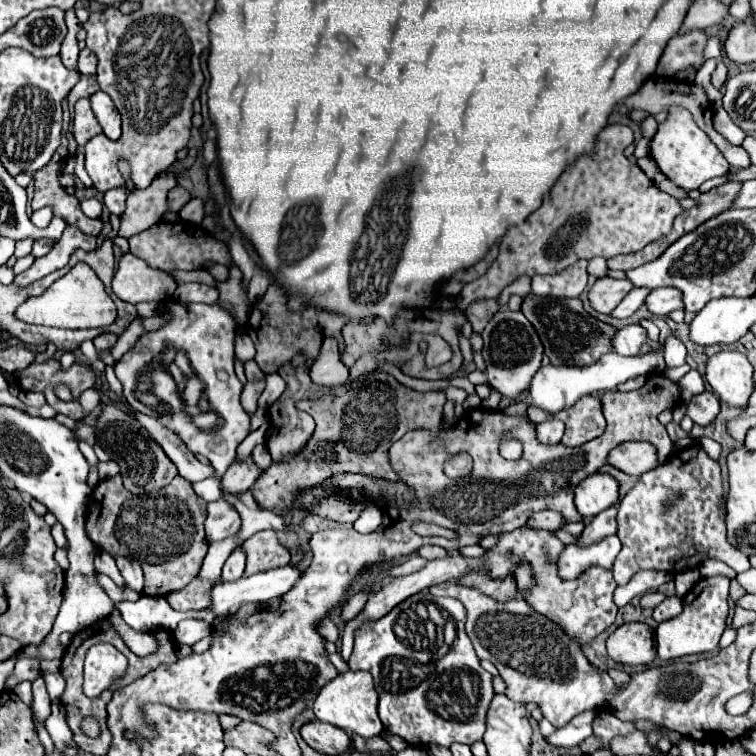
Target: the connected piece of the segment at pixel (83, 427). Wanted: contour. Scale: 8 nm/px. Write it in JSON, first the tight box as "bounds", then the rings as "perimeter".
{"bounds":[76,420,96,445],"perimeter":[[[83,420],[76,421],[77,423],[77,432],[76,435],[81,439],[87,442],[90,445],[96,444],[95,429],[85,423]]]}

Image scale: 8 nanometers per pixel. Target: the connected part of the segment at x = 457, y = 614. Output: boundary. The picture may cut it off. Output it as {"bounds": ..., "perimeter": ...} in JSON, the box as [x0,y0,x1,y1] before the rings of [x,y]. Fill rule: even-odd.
{"bounds":[349,590,495,748],"perimeter":[[[423,590],[423,592],[415,594],[415,596],[409,596],[409,598],[403,600],[401,604],[397,604],[397,606],[395,606],[387,616],[383,616],[381,620],[375,620],[375,622],[371,622],[371,624],[363,624],[363,628],[359,628],[359,632],[355,632],[355,644],[353,644],[353,654],[351,654],[351,658],[349,658],[349,668],[351,668],[351,670],[367,670],[367,672],[371,672],[371,676],[373,676],[373,680],[375,680],[375,690],[377,690],[377,694],[379,694],[379,718],[381,718],[385,730],[391,732],[391,734],[401,736],[409,746],[419,746],[419,748],[423,748],[423,746],[433,746],[433,744],[437,744],[437,746],[451,746],[453,742],[473,744],[473,742],[483,740],[483,734],[485,734],[485,714],[487,714],[489,702],[491,702],[491,698],[493,698],[495,692],[493,692],[493,686],[491,686],[491,674],[485,672],[485,670],[479,666],[479,658],[477,658],[477,654],[475,654],[475,650],[473,650],[473,644],[471,644],[471,640],[465,636],[465,608],[463,608],[463,604],[459,604],[459,600],[455,600],[455,598],[435,598],[435,600],[433,600],[431,594],[429,594],[427,590]],[[419,606],[439,606],[439,612],[441,612],[441,606],[445,606],[445,620],[441,620],[441,614],[439,614],[439,624],[433,624],[433,622],[429,620],[429,616],[425,618],[423,614],[417,612]],[[447,622],[449,622],[449,626],[455,626],[455,638],[453,638],[449,644],[445,642],[445,624],[447,624]]]}

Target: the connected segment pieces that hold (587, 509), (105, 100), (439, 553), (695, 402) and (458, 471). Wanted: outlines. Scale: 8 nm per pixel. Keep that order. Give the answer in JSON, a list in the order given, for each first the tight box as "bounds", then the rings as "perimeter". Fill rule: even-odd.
[{"bounds":[575,474,619,516],"perimeter":[[[591,474],[575,488],[575,508],[585,516],[597,516],[619,500],[619,482],[609,474]]]},{"bounds":[91,92,121,140],"perimeter":[[[97,92],[91,96],[91,108],[103,128],[103,134],[111,140],[119,140],[121,136],[121,114],[115,108],[113,100],[105,92]]]},{"bounds":[417,546,447,560],"perimeter":[[[423,546],[419,552],[417,552],[421,558],[425,560],[433,560],[433,558],[445,558],[447,552],[441,548],[441,546]]]},{"bounds":[687,392,719,426],"perimeter":[[[703,392],[693,396],[687,408],[687,416],[699,426],[711,424],[717,414],[719,414],[719,400],[713,392]]]},{"bounds":[445,454,471,476],"perimeter":[[[455,454],[445,462],[447,476],[465,476],[471,472],[471,458],[467,454]]]}]

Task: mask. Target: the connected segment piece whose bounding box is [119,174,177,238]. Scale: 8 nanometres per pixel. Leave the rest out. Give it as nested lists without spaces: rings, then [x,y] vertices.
[[[159,176],[145,190],[135,190],[127,196],[127,208],[121,220],[119,236],[129,238],[157,224],[167,212],[167,192],[177,184],[175,176]]]

